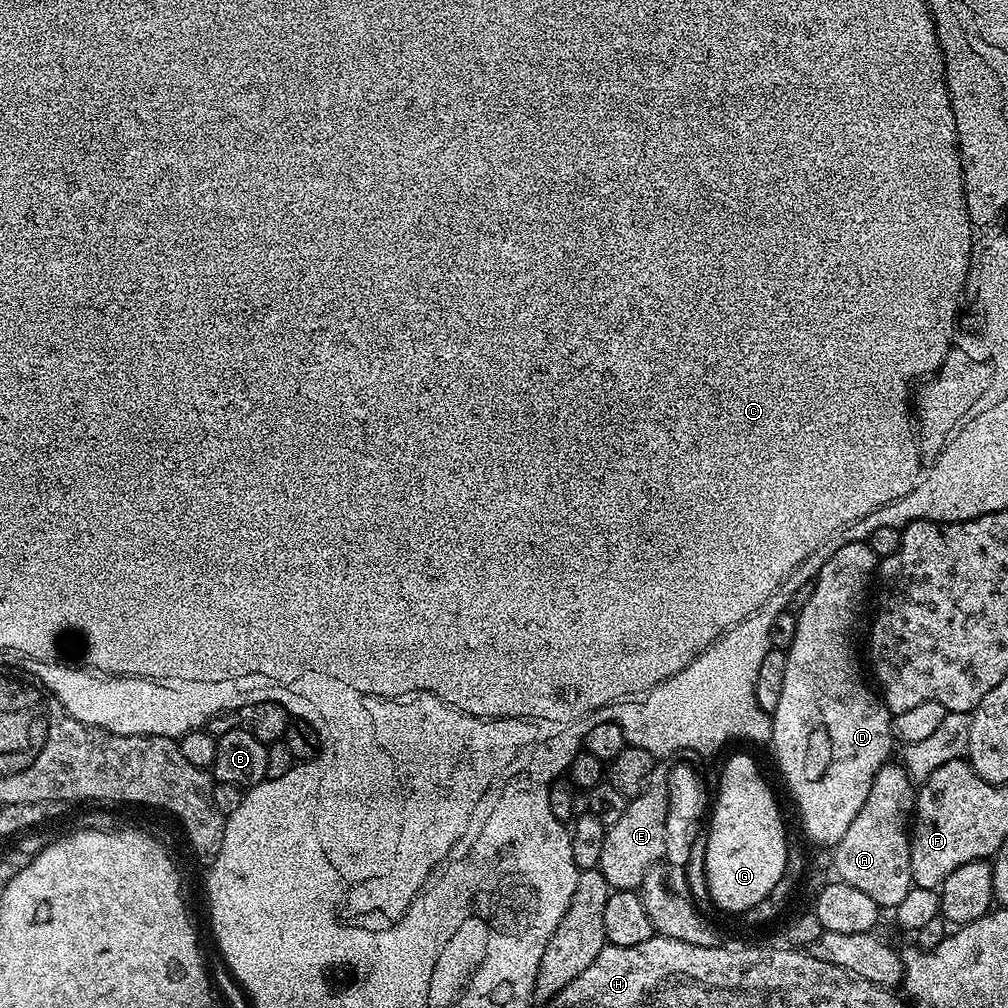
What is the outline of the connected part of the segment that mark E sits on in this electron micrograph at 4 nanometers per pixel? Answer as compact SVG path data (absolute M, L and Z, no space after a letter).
M657 763L644 791L629 799L618 822L607 825L599 870L606 878L609 889L618 892L639 889L646 874L665 859L669 769L667 763Z

